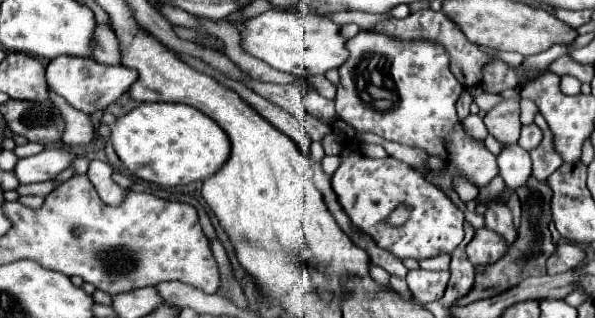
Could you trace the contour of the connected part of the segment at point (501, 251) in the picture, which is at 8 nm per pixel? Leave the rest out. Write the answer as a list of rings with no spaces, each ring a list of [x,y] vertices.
[[[477,229],[467,245],[467,257],[473,265],[489,265],[507,253],[505,239],[489,229]]]

